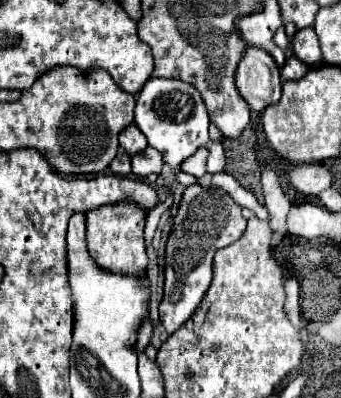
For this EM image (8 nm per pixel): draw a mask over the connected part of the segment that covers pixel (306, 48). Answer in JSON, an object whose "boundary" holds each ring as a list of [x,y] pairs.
{"boundary":[[[313,28],[297,30],[297,34],[293,38],[293,54],[309,66],[323,64],[321,46],[319,46],[319,40],[317,40],[317,34]]]}

